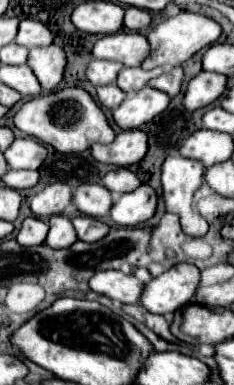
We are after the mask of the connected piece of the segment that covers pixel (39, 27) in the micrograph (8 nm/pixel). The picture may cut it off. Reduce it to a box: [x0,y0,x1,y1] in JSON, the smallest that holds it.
[16,19,52,47]

